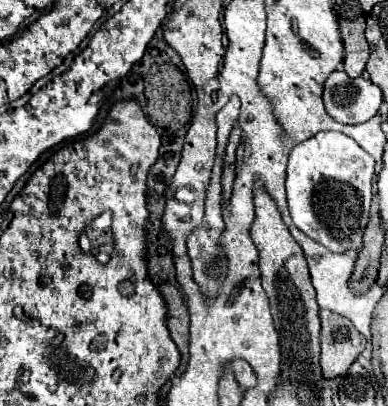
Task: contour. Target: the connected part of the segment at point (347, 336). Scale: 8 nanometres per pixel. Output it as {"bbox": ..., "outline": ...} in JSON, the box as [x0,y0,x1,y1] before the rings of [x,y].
{"bbox":[320,309,366,379],"outline":[[[324,309],[320,311],[320,319],[322,319],[320,333],[322,375],[326,379],[346,375],[350,365],[364,351],[366,339],[358,329],[354,329],[352,321],[348,321],[338,313]]]}

